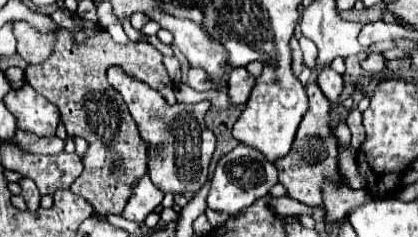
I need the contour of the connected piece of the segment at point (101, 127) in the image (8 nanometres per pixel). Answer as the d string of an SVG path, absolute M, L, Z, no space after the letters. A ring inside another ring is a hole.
M81 19L81 23L83 31L87 31L87 39L83 43L75 43L69 31L57 29L57 41L49 59L37 65L27 65L25 75L27 83L37 93L57 105L67 133L79 135L89 143L89 151L83 157L85 169L71 185L71 191L83 197L101 215L121 215L135 183L147 171L147 143L141 139L137 123L127 111L121 95L107 83L107 69L121 67L125 75L131 75L157 89L169 105L173 105L175 99L175 85L167 75L163 55L155 47L139 43L115 43L111 35L97 23L85 19Z

